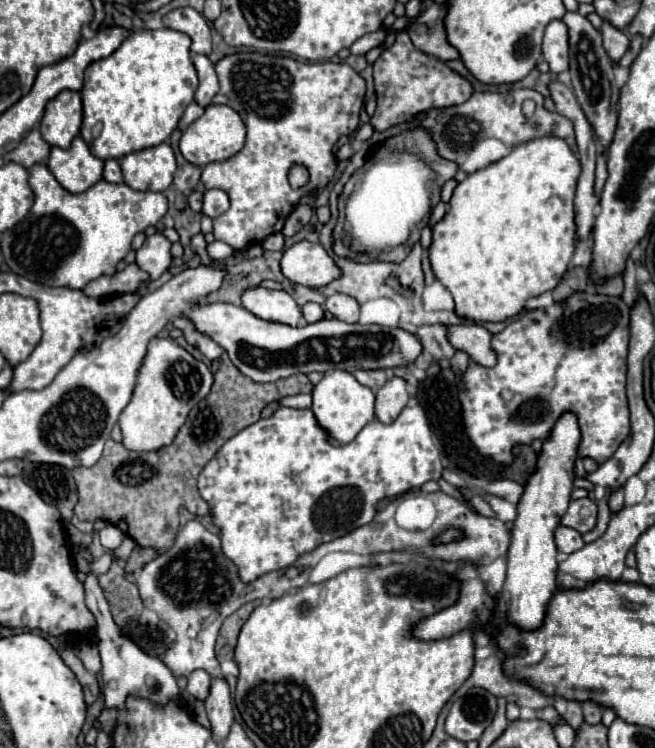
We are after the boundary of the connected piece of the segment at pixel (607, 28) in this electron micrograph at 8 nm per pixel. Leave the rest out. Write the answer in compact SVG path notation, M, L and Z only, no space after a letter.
M608 21L602 23L600 33L602 33L602 43L606 47L606 53L610 55L610 59L618 61L626 53L628 45L630 45L628 35L622 29L616 29L614 25L610 25Z

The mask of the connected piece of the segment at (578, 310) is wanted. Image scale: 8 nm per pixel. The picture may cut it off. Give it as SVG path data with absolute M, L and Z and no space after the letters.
M582 291L582 293L572 295L568 301L554 303L554 305L550 305L546 309L528 311L518 321L512 321L502 333L496 333L492 337L492 349L498 355L498 363L492 369L470 363L470 367L466 369L466 373L462 377L464 389L460 391L460 403L462 403L462 411L464 411L466 433L468 433L470 441L474 443L474 447L482 455L486 455L486 457L490 457L490 459L494 459L498 463L508 465L514 459L512 457L512 447L514 445L530 443L532 439L542 439L544 441L548 437L554 421L558 419L558 415L564 413L564 411L574 411L578 415L578 423L580 423L580 431L582 431L582 441L578 445L578 457L592 457L598 463L606 461L630 433L630 415L628 415L628 403L626 403L626 357L628 357L628 339L630 339L630 329L628 327L630 327L630 309L620 297L608 297L608 295L600 295L596 291Z

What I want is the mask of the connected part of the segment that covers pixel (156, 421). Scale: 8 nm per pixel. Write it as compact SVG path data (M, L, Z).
M154 337L148 343L146 357L136 375L136 387L130 403L120 413L124 447L130 451L158 451L174 441L190 409L212 389L212 371L170 337Z

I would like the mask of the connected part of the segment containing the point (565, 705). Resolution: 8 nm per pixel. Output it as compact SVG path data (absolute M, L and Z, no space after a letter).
M556 697L554 701L554 707L556 711L560 713L560 717L574 729L578 731L578 727L584 723L584 715L582 715L582 707L578 701L568 701L568 699L562 699L562 697Z

